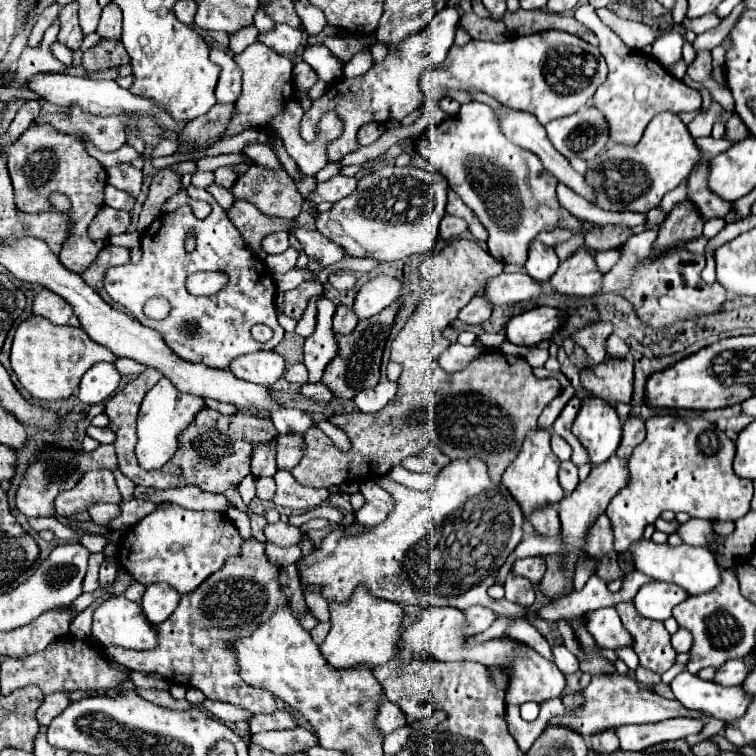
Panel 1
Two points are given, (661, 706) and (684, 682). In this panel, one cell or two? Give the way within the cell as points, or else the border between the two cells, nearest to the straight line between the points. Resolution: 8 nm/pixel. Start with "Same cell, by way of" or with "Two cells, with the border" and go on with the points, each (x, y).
Two cells, with the border (675, 698), (677, 701), (680, 701), (680, 704), (684, 705), (684, 708), (690, 709), (692, 711), (705, 712), (709, 717)

